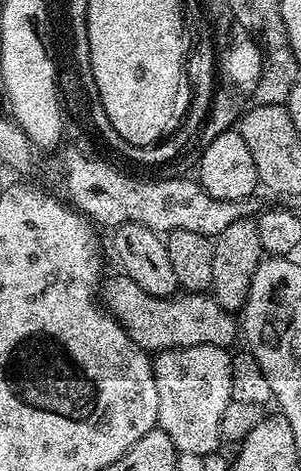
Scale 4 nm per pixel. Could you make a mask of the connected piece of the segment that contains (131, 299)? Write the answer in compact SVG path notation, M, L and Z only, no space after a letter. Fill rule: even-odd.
M121 274L118 277L106 292L104 289L104 307L124 326L125 333L137 347L145 349L146 353L156 354L167 348L190 348L200 344L214 344L228 349L236 336L238 339L239 324L233 321L236 320L234 313L228 312L212 295L185 292L168 298L152 296L139 290L129 276Z

